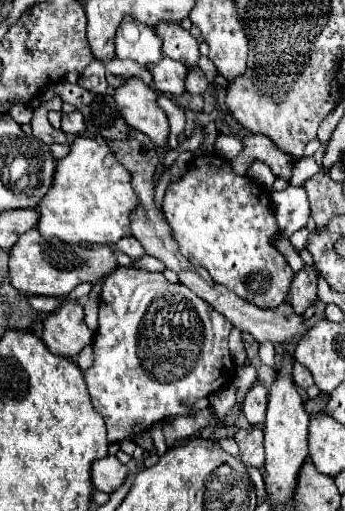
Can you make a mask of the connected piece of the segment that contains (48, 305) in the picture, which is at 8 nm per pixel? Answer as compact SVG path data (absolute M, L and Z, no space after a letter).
M27 295L27 301L29 301L29 305L31 305L33 309L39 309L39 311L43 311L43 313L53 311L53 309L57 309L57 307L61 305L59 299L47 297L47 295Z

